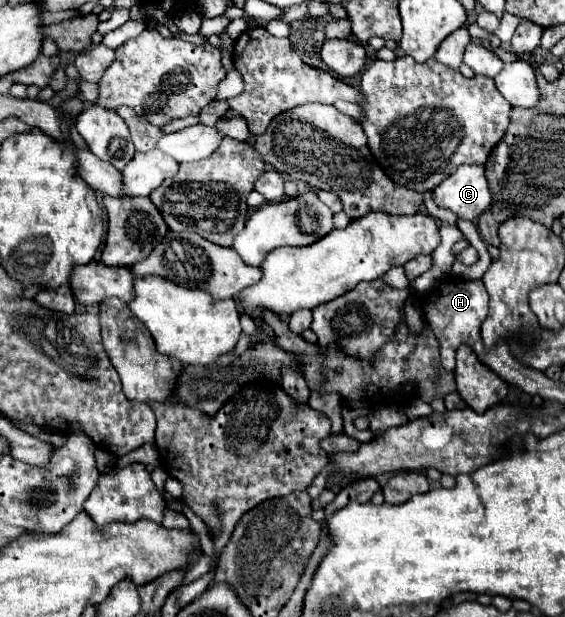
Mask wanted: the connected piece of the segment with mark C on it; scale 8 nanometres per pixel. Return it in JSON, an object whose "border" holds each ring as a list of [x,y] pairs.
{"border":[[[485,164],[459,166],[433,190],[433,200],[437,206],[451,208],[463,220],[475,220],[491,204]]]}

